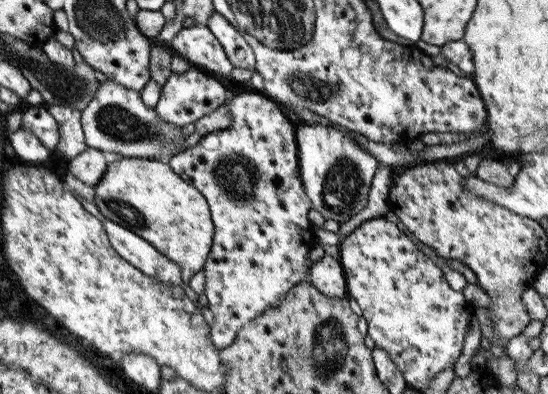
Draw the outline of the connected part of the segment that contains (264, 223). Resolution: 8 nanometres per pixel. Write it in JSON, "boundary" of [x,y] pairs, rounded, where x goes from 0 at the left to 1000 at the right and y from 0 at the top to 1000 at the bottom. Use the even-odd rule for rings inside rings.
{"boundary":[[[473,236],[429,241],[418,261],[418,284],[423,294],[423,312],[418,325],[403,325],[378,338],[358,368],[341,373],[336,383],[327,383],[303,406],[316,437],[321,437],[332,454],[350,467],[376,503],[383,528],[385,558],[391,569],[389,624],[381,637],[381,650],[376,655],[374,678],[369,683],[376,701],[372,746],[378,751],[381,782],[391,799],[389,822],[383,827],[383,860],[391,878],[400,886],[418,878],[432,853],[432,840],[449,830],[469,805],[480,802],[480,792],[502,782],[509,772],[507,761],[526,736],[531,736],[542,718],[557,716],[562,698],[568,701],[571,668],[564,668],[564,640],[571,624],[582,619],[580,599],[575,596],[577,581],[569,576],[560,548],[560,541],[569,530],[569,518],[547,449],[540,317],[509,277],[505,259]]]}

